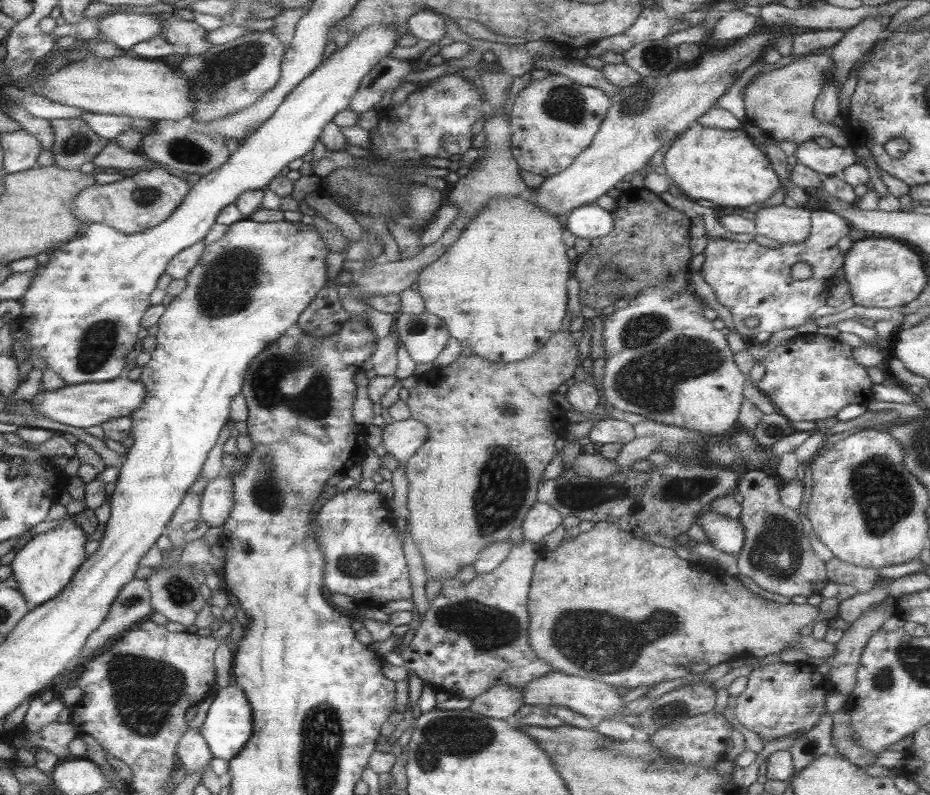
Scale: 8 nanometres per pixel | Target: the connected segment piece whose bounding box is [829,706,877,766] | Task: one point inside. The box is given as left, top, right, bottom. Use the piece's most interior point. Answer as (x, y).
(842, 741)

